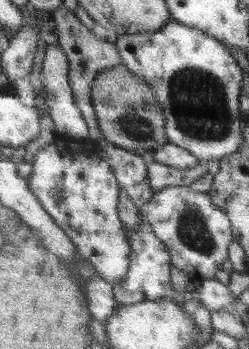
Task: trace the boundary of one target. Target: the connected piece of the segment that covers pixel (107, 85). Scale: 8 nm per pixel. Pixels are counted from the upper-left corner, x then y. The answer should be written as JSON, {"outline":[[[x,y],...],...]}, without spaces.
{"outline":[[[126,65],[106,69],[93,87],[93,102],[100,125],[112,142],[138,155],[150,155],[158,147],[171,143],[167,114],[155,89]]]}

